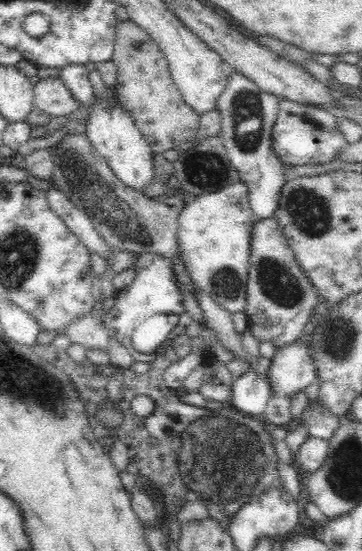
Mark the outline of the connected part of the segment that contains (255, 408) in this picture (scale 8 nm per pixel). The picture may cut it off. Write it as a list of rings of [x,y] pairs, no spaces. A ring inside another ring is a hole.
[[[252,370],[235,378],[231,390],[233,407],[253,417],[262,417],[270,399],[269,378],[264,378]]]

